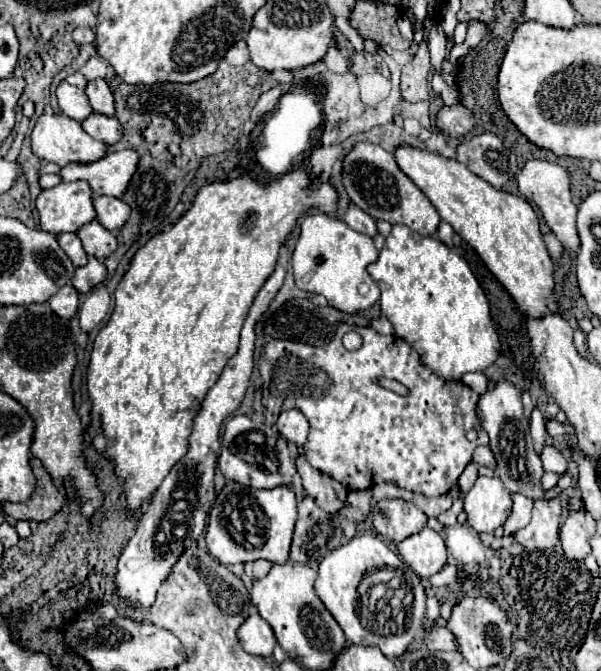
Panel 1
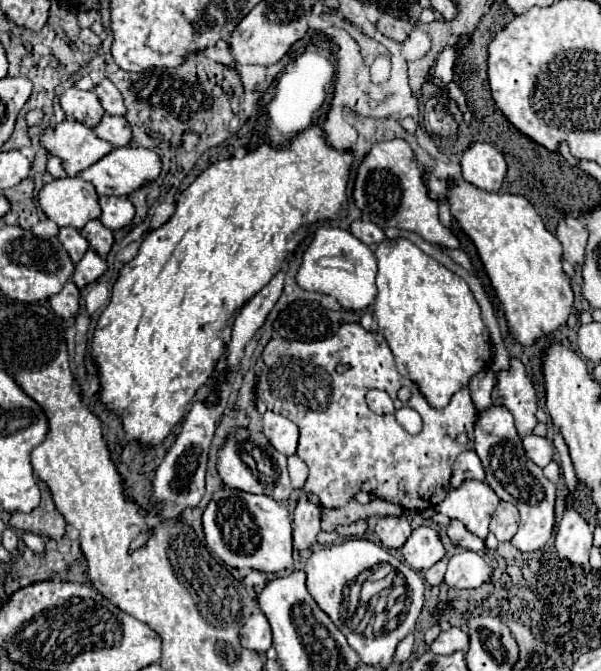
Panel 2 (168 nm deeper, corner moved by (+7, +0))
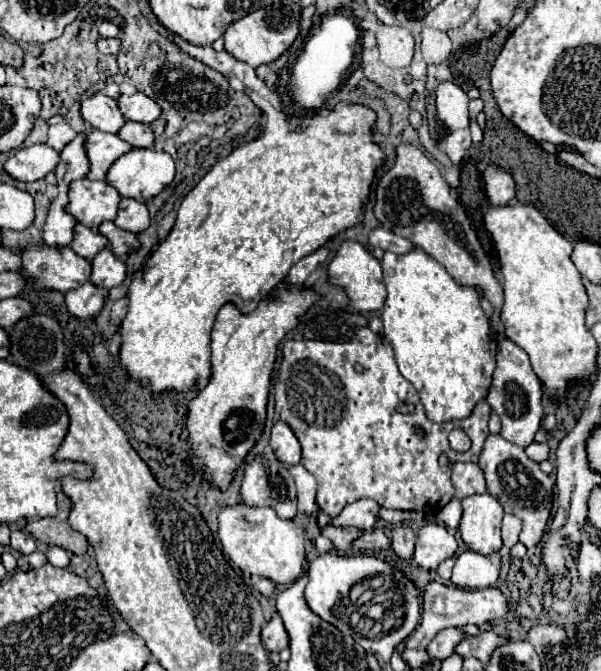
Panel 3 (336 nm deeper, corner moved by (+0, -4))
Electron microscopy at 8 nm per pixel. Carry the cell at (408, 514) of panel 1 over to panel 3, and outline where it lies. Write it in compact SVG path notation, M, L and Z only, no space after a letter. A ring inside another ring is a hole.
M398 527L392 531L392 551L400 559L410 559L414 553L416 533L410 527Z

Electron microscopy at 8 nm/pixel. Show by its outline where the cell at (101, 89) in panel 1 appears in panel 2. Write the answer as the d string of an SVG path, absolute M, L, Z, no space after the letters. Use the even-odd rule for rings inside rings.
M103 79L101 83L97 83L93 91L97 93L97 97L99 97L107 115L125 115L123 97L121 97L119 89L109 79Z

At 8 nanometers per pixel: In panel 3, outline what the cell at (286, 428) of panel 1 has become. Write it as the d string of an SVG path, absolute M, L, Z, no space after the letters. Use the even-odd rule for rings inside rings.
M278 421L272 427L270 447L274 449L274 455L278 457L280 463L284 463L284 465L300 463L300 443L298 443L296 435L292 433L292 429L284 421Z

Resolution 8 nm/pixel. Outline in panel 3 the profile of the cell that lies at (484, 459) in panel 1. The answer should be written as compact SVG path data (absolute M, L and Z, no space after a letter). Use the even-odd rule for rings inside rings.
M456 463L456 465L452 465L452 485L456 489L458 499L486 491L484 475L482 475L482 471L476 463Z

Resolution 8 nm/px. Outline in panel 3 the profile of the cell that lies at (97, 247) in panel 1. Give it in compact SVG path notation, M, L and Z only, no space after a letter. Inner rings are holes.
M104 221L98 229L100 229L100 233L102 233L104 237L108 237L110 249L114 251L116 257L128 255L128 253L132 253L132 251L136 251L136 249L140 247L140 241L138 241L136 233L124 231L124 229L116 227L112 221Z

